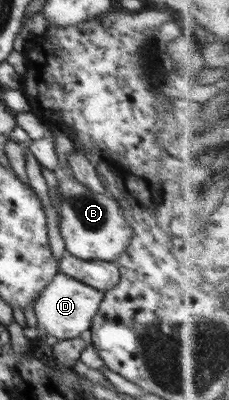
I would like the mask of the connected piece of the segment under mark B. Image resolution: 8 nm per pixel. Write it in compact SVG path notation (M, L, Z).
M63 170L57 171L58 199L60 199L60 233L65 241L67 253L83 260L102 260L115 262L126 251L132 239L132 226L126 220L123 209L109 193L94 192L80 183L74 176Z

